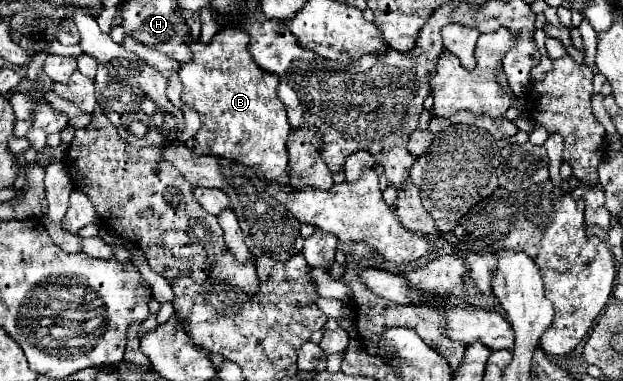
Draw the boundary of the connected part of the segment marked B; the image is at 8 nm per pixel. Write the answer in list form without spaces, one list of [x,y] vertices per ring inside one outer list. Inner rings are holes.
[[[224,27],[214,37],[212,43],[202,45],[198,41],[190,43],[194,59],[180,67],[180,81],[182,81],[182,101],[194,107],[200,115],[202,129],[196,133],[196,155],[216,155],[226,157],[246,167],[252,167],[254,173],[268,181],[278,181],[286,177],[288,167],[288,153],[286,153],[286,137],[290,133],[290,125],[286,119],[286,109],[276,95],[278,75],[264,71],[248,51],[250,37],[242,33],[240,27]]]

